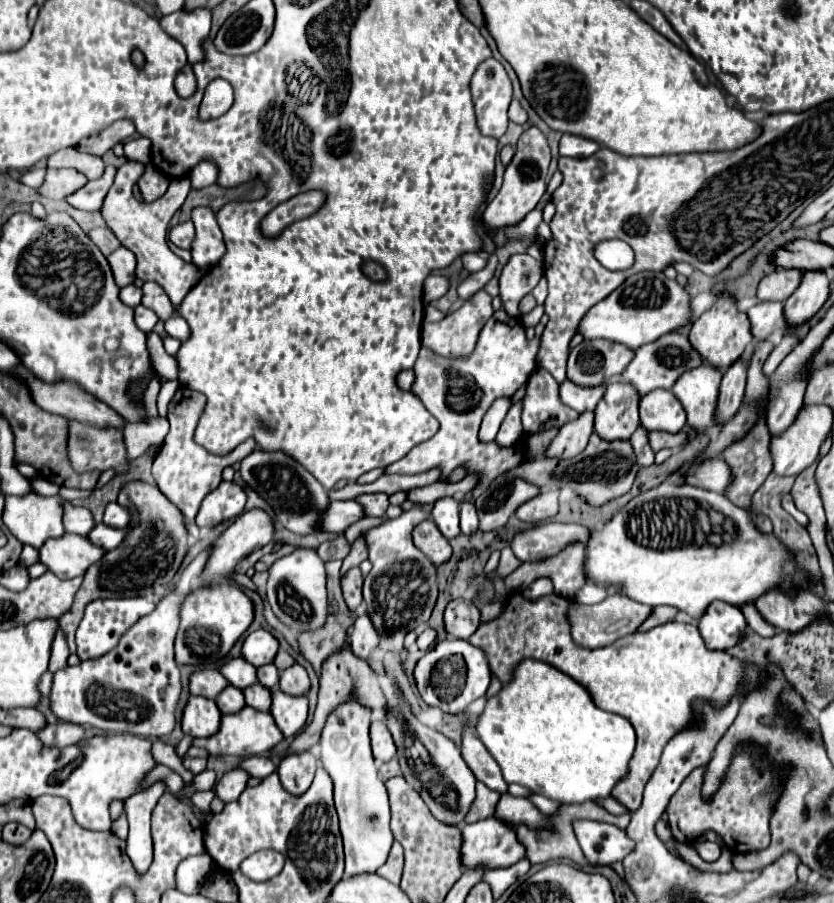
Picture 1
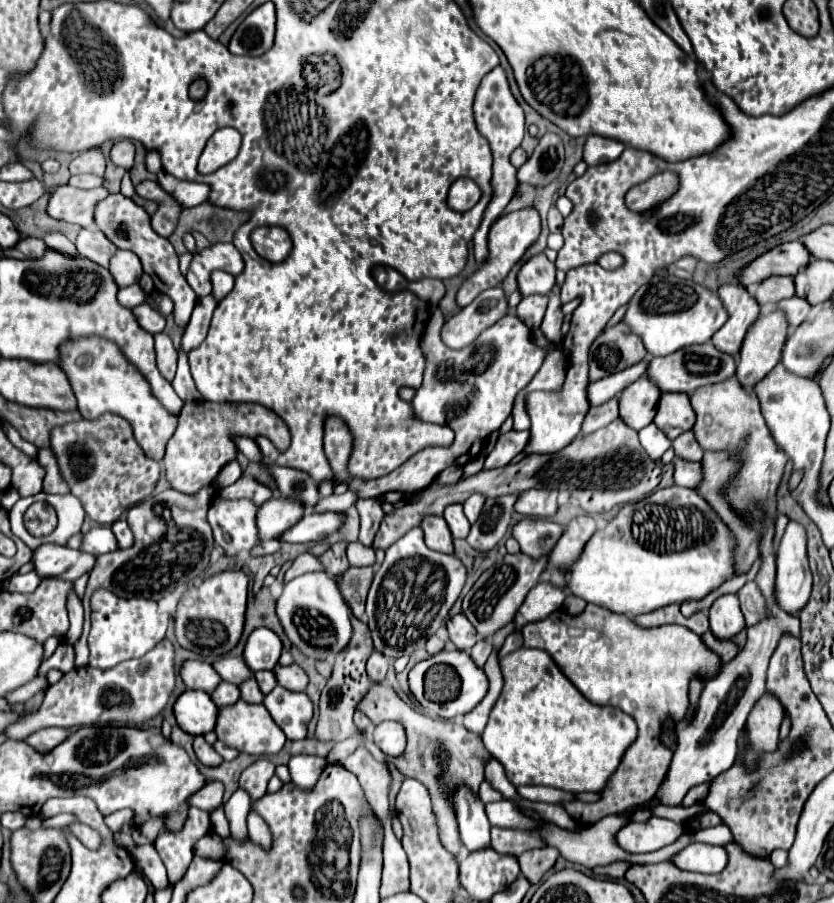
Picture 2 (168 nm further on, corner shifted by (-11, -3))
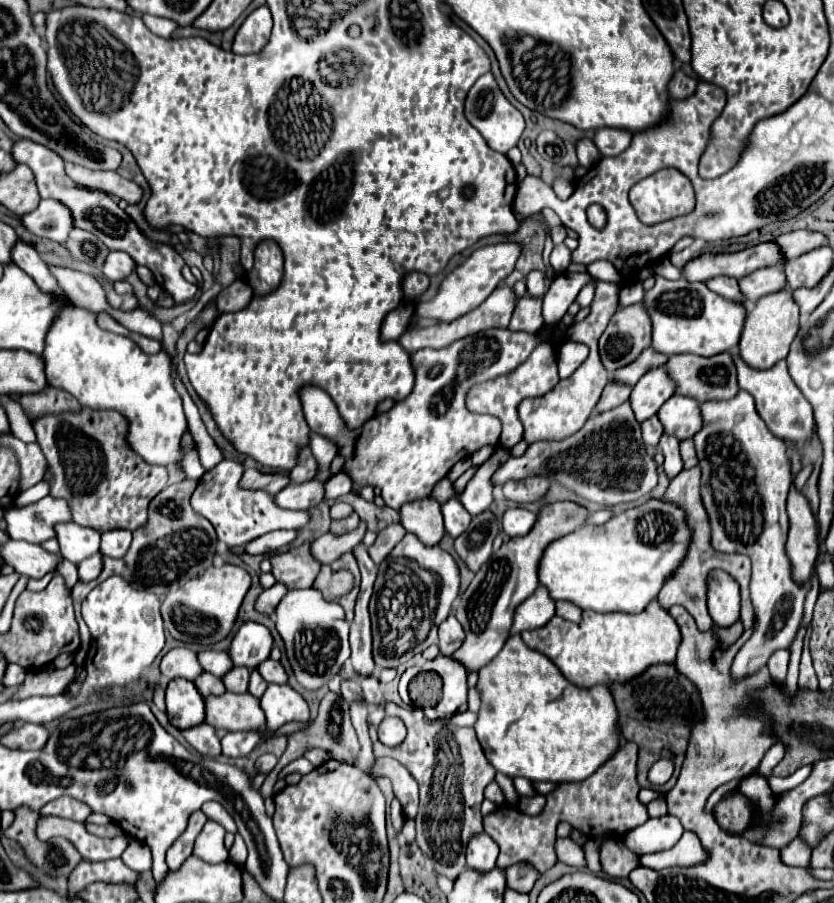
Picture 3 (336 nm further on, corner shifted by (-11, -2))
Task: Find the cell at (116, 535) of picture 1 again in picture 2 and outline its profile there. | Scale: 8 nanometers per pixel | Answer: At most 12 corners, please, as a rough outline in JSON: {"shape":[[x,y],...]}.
{"shape":[[108,526],[84,534],[80,550],[100,556],[118,550]]}

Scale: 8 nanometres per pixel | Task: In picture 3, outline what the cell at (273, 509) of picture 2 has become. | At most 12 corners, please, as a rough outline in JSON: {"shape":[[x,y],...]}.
{"shape":[[324,481],[290,483],[280,507],[310,509],[324,499]]}

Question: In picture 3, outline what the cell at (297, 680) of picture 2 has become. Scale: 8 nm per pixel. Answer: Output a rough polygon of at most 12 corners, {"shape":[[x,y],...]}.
{"shape":[[266,659],[258,673],[266,683],[286,683],[284,667]]}

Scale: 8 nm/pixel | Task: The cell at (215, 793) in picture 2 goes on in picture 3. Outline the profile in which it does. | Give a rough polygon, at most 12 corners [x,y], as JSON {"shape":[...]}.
{"shape":[[216,801],[204,803],[208,819],[220,823],[226,831],[236,833],[234,819]]}

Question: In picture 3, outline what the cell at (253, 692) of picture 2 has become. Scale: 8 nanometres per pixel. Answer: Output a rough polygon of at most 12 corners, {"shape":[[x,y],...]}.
{"shape":[[232,667],[222,677],[226,691],[246,693],[250,669]]}

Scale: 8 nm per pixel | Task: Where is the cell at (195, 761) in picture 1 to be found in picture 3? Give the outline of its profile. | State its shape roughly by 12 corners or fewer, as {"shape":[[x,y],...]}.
{"shape":[[208,723],[184,729],[182,737],[202,755],[218,757],[220,739]]}

